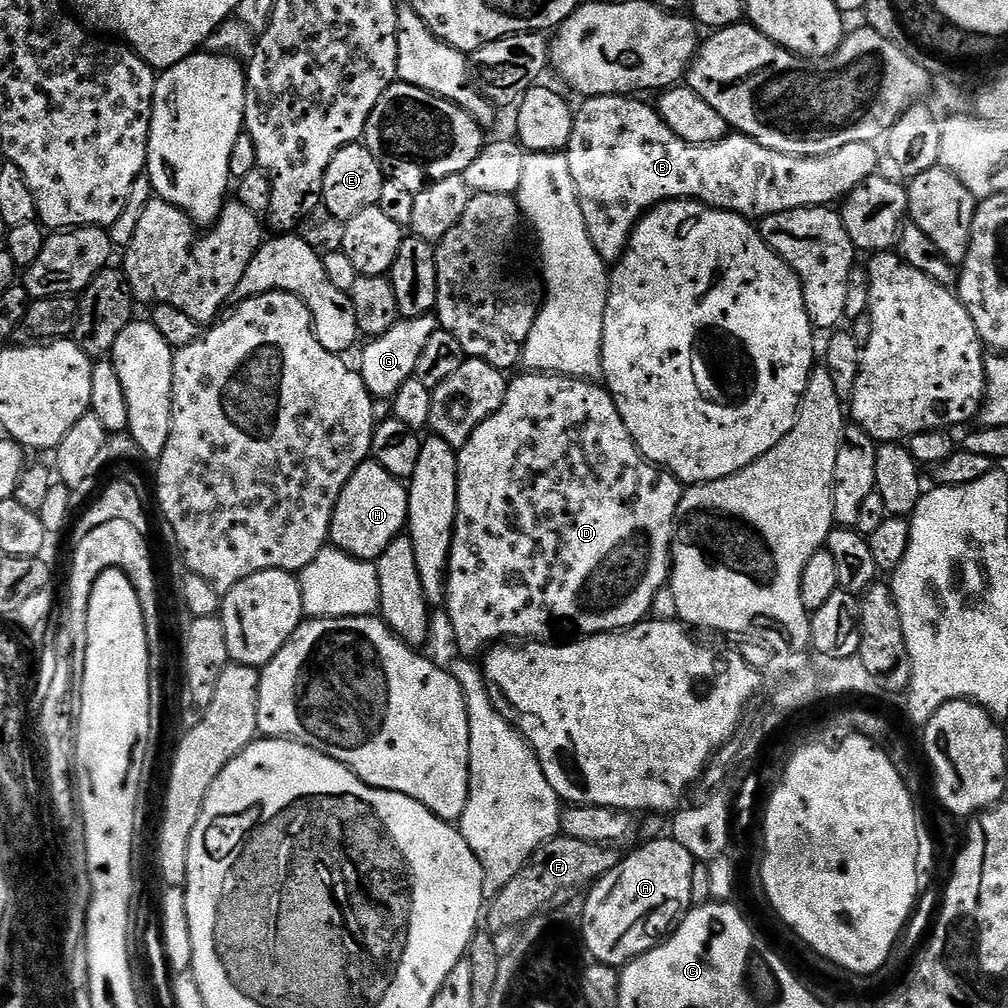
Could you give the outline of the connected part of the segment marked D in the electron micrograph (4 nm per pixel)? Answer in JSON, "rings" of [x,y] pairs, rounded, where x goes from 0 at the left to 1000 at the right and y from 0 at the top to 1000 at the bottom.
{"rings":[[[528,369],[527,371],[520,372],[524,373],[516,373],[513,377],[509,376],[505,380],[500,402],[486,415],[482,415],[482,419],[478,419],[478,423],[474,423],[474,427],[470,427],[470,431],[466,431],[466,438],[462,438],[462,442],[454,445],[452,453],[454,498],[452,499],[452,521],[448,527],[448,541],[444,551],[444,573],[440,577],[439,602],[441,604],[444,603],[444,615],[448,618],[448,627],[452,630],[453,641],[456,642],[455,650],[460,653],[471,652],[471,647],[473,649],[479,648],[481,644],[491,640],[493,637],[544,637],[551,632],[548,631],[551,627],[571,627],[567,629],[581,632],[592,631],[598,627],[617,627],[628,623],[631,619],[636,619],[637,616],[644,614],[647,598],[649,597],[649,589],[653,589],[653,585],[661,582],[665,575],[667,565],[667,531],[671,529],[671,511],[673,510],[675,496],[681,487],[680,481],[672,476],[666,468],[656,467],[650,460],[644,460],[640,456],[637,449],[633,446],[629,435],[625,435],[625,427],[621,427],[621,419],[617,419],[617,411],[613,411],[613,403],[609,399],[607,392],[603,390],[602,384],[585,377],[572,377],[570,373],[554,373],[539,369]]]}

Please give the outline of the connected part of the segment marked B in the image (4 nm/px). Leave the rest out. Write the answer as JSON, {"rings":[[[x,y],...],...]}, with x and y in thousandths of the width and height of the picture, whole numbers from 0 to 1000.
{"rings":[[[627,93],[621,95],[585,95],[578,100],[579,104],[575,108],[572,106],[569,111],[570,119],[562,146],[562,154],[565,161],[565,173],[569,173],[569,185],[573,188],[573,200],[577,204],[577,216],[581,216],[581,228],[589,240],[589,248],[593,248],[593,252],[600,260],[610,260],[618,254],[619,248],[623,244],[623,235],[631,226],[636,214],[646,206],[651,205],[652,202],[658,202],[660,198],[692,198],[704,206],[715,206],[717,210],[731,210],[739,216],[757,216],[764,212],[772,212],[789,206],[812,206],[828,203],[829,197],[830,201],[870,172],[873,153],[872,150],[869,151],[869,145],[866,142],[843,142],[818,155],[776,153],[772,149],[764,149],[760,145],[756,145],[751,139],[745,139],[743,135],[733,133],[723,133],[707,143],[682,143],[680,139],[673,137],[673,133],[669,133],[669,129],[665,129],[665,125],[661,125],[661,121],[655,116],[654,110],[648,104],[646,107],[639,99],[642,98],[632,97]]]}

